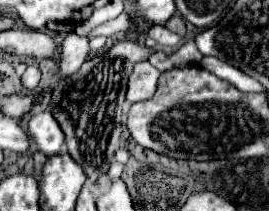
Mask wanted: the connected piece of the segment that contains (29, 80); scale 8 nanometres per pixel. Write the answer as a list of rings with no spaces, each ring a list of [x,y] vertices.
[[[29,65],[29,67],[25,69],[25,73],[21,75],[21,83],[23,83],[23,87],[25,87],[27,91],[33,91],[33,89],[37,87],[39,79],[41,79],[41,71],[39,71],[35,65]]]

